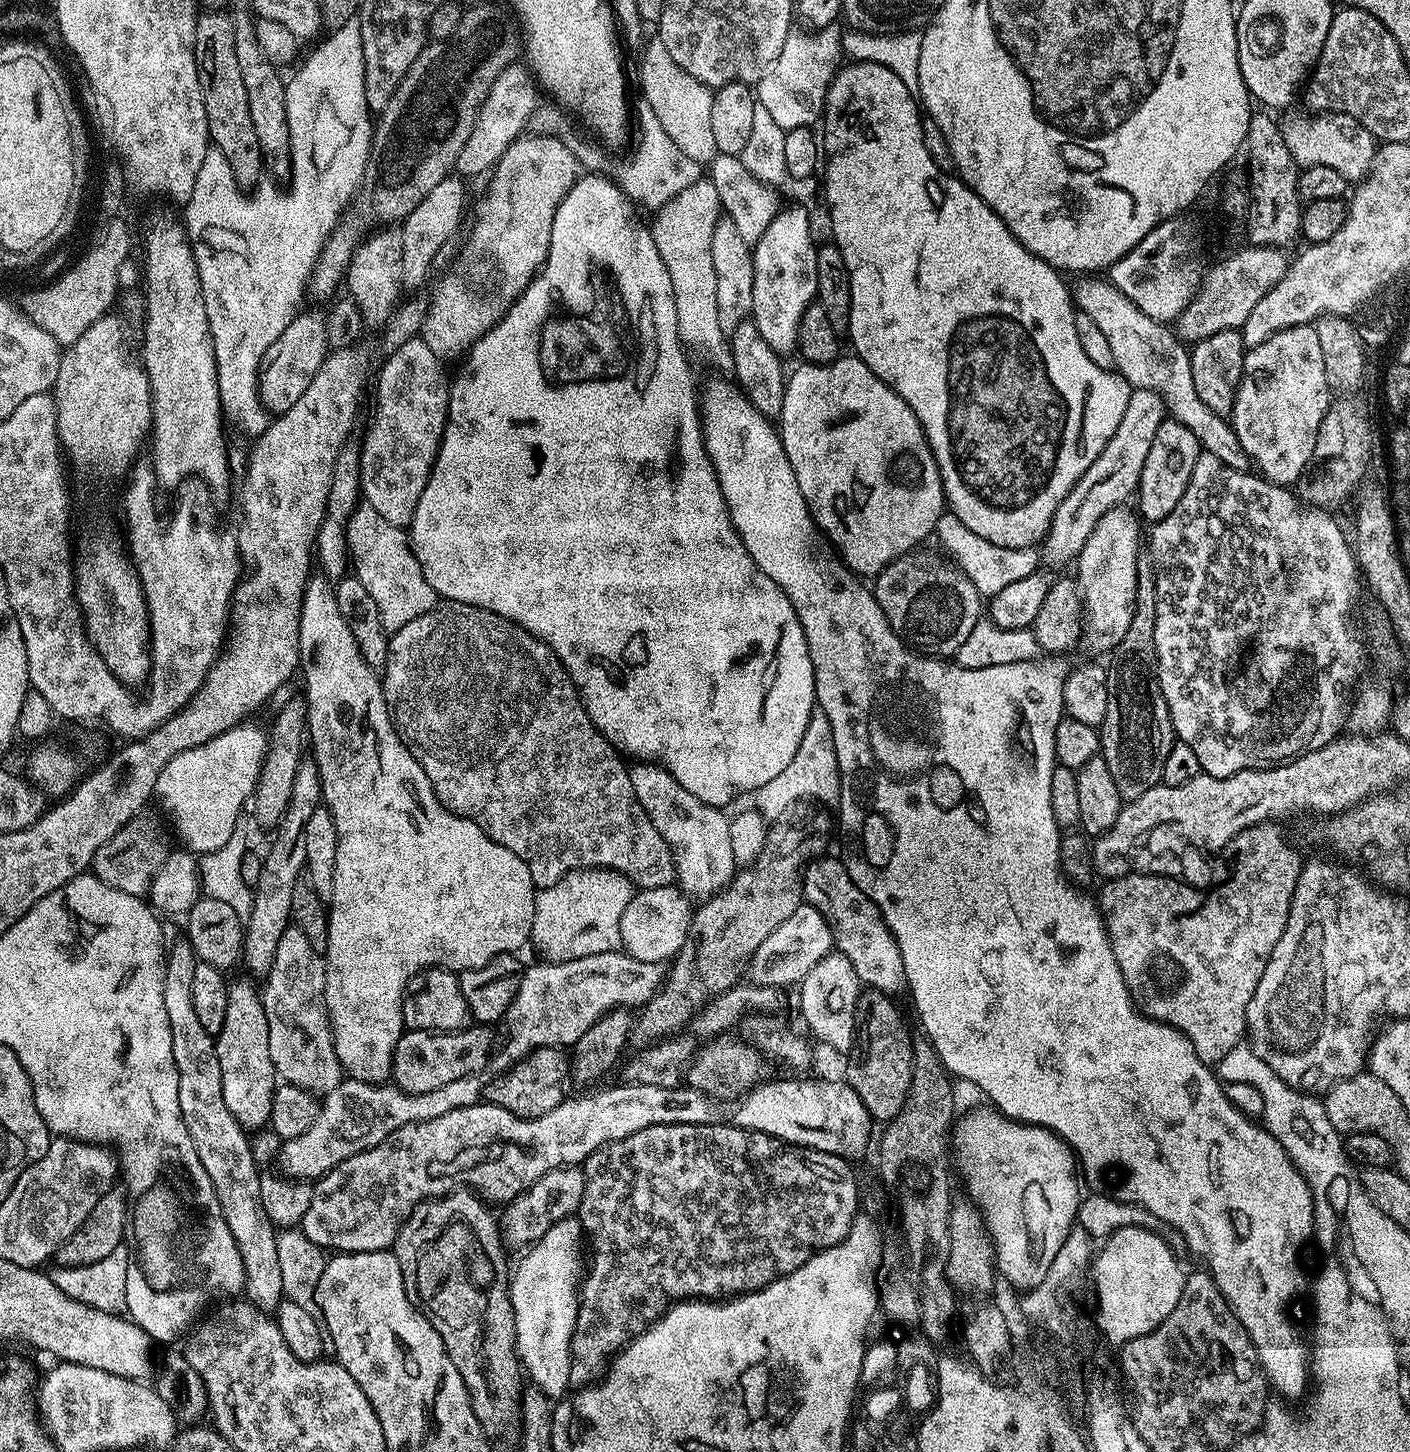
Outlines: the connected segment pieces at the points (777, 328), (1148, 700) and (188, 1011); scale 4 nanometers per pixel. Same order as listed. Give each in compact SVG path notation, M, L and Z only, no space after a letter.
M781 207L780 213L766 226L766 232L752 249L754 258L754 302L752 303L751 319L758 326L762 338L770 350L781 354L795 353L798 342L798 326L802 314L816 300L816 287L818 286L818 264L816 262L817 241L812 241L812 224L808 221L808 212L804 208Z
M1140 558L1136 562L1134 614L1126 634L1122 634L1114 649L1117 664L1108 664L1106 668L1108 705L1104 723L1098 728L1100 751L1106 766L1110 766L1114 786L1118 786L1118 794L1124 802L1137 800L1146 794L1146 790L1161 783L1162 766L1174 743L1172 719L1156 674L1155 621L1156 573L1152 571L1151 559Z
M180 938L176 945L169 947L164 962L164 985L162 999L166 1001L166 1018L170 1018L170 1042L174 1042L174 1066L178 1066L178 1102L180 1117L186 1122L186 1130L194 1142L194 1150L198 1150L198 1158L202 1166L206 1166L206 1174L210 1174L210 1182L218 1194L218 1202L222 1206L222 1214L230 1232L234 1234L235 1251L242 1254L244 1263L244 1291L249 1304L262 1311L272 1314L280 1301L285 1299L282 1288L282 1271L278 1264L276 1249L277 1231L273 1228L270 1218L266 1218L266 1210L262 1210L260 1197L261 1169L256 1169L256 1160L252 1157L252 1144L248 1141L249 1133L226 1110L226 1102L222 1098L222 1066L218 1066L216 1041L206 1034L198 1022L198 1014L194 1010L193 983L194 966L197 964L196 952L188 944L187 939Z

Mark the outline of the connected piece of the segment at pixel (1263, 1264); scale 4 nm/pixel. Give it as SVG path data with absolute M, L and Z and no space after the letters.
M731 379L728 380L712 380L709 382L708 389L706 389L705 392L703 389L702 427L704 430L704 445L708 451L709 458L712 460L714 470L718 474L718 482L722 486L722 494L726 498L728 513L732 519L732 524L736 527L736 533L738 533L742 538L742 542L746 546L746 550L750 554L750 558L754 558L754 562L758 566L758 570L762 570L762 574L769 576L769 578L771 578L772 581L774 581L774 583L776 583L786 594L786 598L790 598L790 602L798 614L798 622L802 622L802 630L806 634L806 646L810 650L810 662L814 666L814 678L816 679L816 703L818 708L825 712L826 717L830 720L830 726L833 728L834 752L837 754L838 770L840 771L840 797L838 799L838 807L840 806L840 824L844 827L845 834L848 835L848 856L845 855L843 857L844 867L847 868L850 878L858 886L858 890L862 890L862 894L869 896L869 898L871 898L878 906L881 918L886 922L886 926L892 932L893 938L898 942L898 950L901 951L902 956L902 965L905 967L905 982L907 984L906 992L907 995L912 995L912 1004L916 1007L916 1016L920 1019L921 1026L924 1027L923 1035L932 1043L932 1048L936 1051L938 1058L942 1061L944 1067L948 1069L949 1073L956 1078L961 1076L962 1079L969 1080L974 1087L981 1088L981 1090L984 1091L990 1099L992 1099L989 1101L997 1111L1003 1113L1004 1116L1008 1116L1012 1120L1019 1120L1021 1124L1036 1124L1040 1129L1048 1128L1051 1132L1055 1132L1060 1139L1067 1142L1069 1148L1072 1149L1078 1161L1079 1167L1082 1169L1083 1179L1085 1181L1088 1179L1089 1182L1093 1184L1093 1189L1099 1190L1101 1193L1107 1193L1116 1200L1123 1200L1126 1203L1140 1204L1148 1210L1157 1221L1161 1222L1161 1220L1165 1220L1166 1223L1177 1228L1177 1230L1184 1235L1184 1240L1188 1243L1189 1250L1192 1251L1198 1259L1205 1260L1205 1262L1208 1263L1208 1265L1206 1265L1206 1271L1208 1275L1214 1278L1214 1282L1218 1286L1218 1290L1223 1292L1226 1302L1232 1308L1232 1313L1234 1313L1234 1315L1240 1320L1241 1326L1244 1327L1246 1334L1252 1340L1253 1346L1256 1347L1256 1359L1260 1361L1260 1369L1264 1371L1269 1385L1271 1385L1275 1391L1277 1388L1277 1390L1285 1396L1285 1398L1283 1397L1285 1401L1298 1399L1304 1391L1307 1393L1310 1388L1310 1344L1309 1341L1307 1344L1307 1342L1300 1337L1300 1332L1296 1329L1295 1322L1288 1317L1288 1307L1291 1306L1292 1299L1294 1299L1295 1296L1300 1296L1303 1292L1305 1295L1310 1288L1310 1276L1308 1280L1308 1272L1304 1269L1304 1260L1300 1257L1304 1252L1304 1247L1306 1247L1308 1243L1310 1245L1313 1243L1314 1233L1316 1231L1316 1207L1312 1201L1312 1191L1308 1185L1309 1177L1305 1175L1305 1173L1299 1172L1298 1169L1296 1169L1296 1160L1290 1155L1288 1149L1284 1147L1284 1143L1274 1134L1270 1134L1263 1123L1257 1122L1253 1117L1247 1116L1245 1112L1240 1112L1236 1107L1234 1107L1234 1105L1232 1105L1232 1100L1228 1097L1221 1077L1217 1075L1209 1065L1205 1064L1202 1058L1198 1058L1198 1054L1192 1045L1191 1038L1186 1034L1182 1034L1174 1026L1163 1024L1160 1020L1154 1020L1151 1016L1144 1015L1136 1001L1132 998L1132 991L1128 989L1126 978L1122 976L1122 970L1118 966L1118 958L1114 956L1112 943L1108 937L1108 931L1104 928L1104 918L1100 914L1097 901L1093 899L1093 897L1091 900L1091 898L1084 893L1087 891L1081 890L1077 885L1073 884L1071 880L1062 878L1060 870L1060 837L1062 835L1062 829L1060 824L1057 823L1054 818L1054 806L1050 806L1048 804L1048 779L1052 777L1054 770L1058 766L1056 762L1056 751L1054 750L1054 734L1056 733L1057 719L1065 715L1063 686L1064 680L1067 678L1070 671L1070 664L1067 664L1067 662L1064 661L1067 659L1064 658L1037 658L1034 660L1023 660L1022 662L999 664L998 666L964 668L961 664L949 662L944 658L925 656L905 644L904 641L900 639L900 635L898 635L890 626L890 622L886 618L886 614L882 614L882 610L878 606L873 589L869 587L869 585L867 588L867 586L864 585L867 583L861 582L857 579L853 573L848 571L847 567L845 567L843 563L836 562L836 565L832 568L831 562L828 561L827 554L820 549L820 540L822 541L821 533L818 531L816 522L813 520L810 510L806 506L806 498L802 498L802 490L798 490L798 478L794 474L794 466L790 466L790 458L786 456L786 450L780 441L780 433L777 425L773 423L769 417L763 416L763 414L758 410L754 410L754 406L744 396L743 392L740 391L739 387L737 387Z

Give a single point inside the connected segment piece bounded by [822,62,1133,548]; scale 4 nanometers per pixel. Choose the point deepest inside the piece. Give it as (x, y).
(978, 336)

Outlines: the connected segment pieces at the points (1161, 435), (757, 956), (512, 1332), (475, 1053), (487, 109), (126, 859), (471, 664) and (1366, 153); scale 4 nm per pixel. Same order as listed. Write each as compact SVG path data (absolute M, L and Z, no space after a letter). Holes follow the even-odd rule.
M1166 418L1158 426L1154 434L1154 442L1150 442L1150 454L1146 454L1146 466L1142 466L1142 478L1138 489L1138 512L1148 522L1155 522L1166 518L1174 506L1186 494L1186 486L1190 482L1190 474L1194 474L1194 462L1198 462L1201 454L1201 446L1198 438L1182 422ZM1144 515L1144 516L1143 516Z
M801 903L800 908L794 910L794 914L790 914L790 918L786 918L786 922L782 922L782 926L778 926L778 930L774 930L762 946L758 946L758 950L754 950L746 965L747 979L749 976L752 979L749 981L757 988L781 989L784 984L799 985L833 948L832 928L824 915L816 908Z
M457 1190L449 1192L448 1195L439 1198L429 1198L412 1211L404 1222L404 1227L400 1233L396 1235L394 1251L398 1258L398 1270L402 1270L402 1282L406 1294L410 1298L410 1302L416 1309L423 1314L430 1322L430 1326L434 1326L434 1330L442 1338L446 1354L454 1362L454 1366L458 1370L458 1374L462 1374L462 1382L468 1391L468 1397L472 1403L474 1414L478 1418L481 1428L489 1434L495 1432L504 1432L512 1423L517 1423L520 1416L520 1405L522 1403L522 1383L520 1384L520 1376L522 1380L522 1365L520 1357L516 1355L516 1319L514 1318L514 1310L512 1309L512 1297L510 1295L510 1280L507 1275L500 1276L496 1280L496 1260L492 1257L492 1252L488 1249L487 1236L497 1235L498 1220L488 1213L489 1205L481 1200L475 1192L471 1190Z
M469 1026L462 1032L405 1031L394 1050L391 1083L410 1094L426 1094L438 1090L438 1086L479 1073L479 1068L487 1060L489 1063L494 1052L492 1031L488 1026Z
M523 63L506 66L506 70L498 74L494 86L490 86L490 94L486 94L486 102L482 102L474 130L470 130L470 138L466 138L466 146L462 146L456 159L455 171L461 177L473 178L482 171L495 169L502 154L506 154L508 147L528 128L528 120L538 109L536 92L538 84Z
M141 814L130 818L130 822L126 822L126 826L122 826L122 830L114 834L114 838L110 838L110 842L106 842L96 851L90 869L91 875L106 882L106 886L114 886L114 890L122 890L122 894L141 898L149 895L154 874L162 870L162 862L166 862L170 851L169 829L160 825L159 815L148 815Z
M444 600L426 610L426 614L414 618L414 622L406 622L406 626L391 633L386 666L382 669L382 683L386 706L396 733L408 747L410 754L414 754L418 766L426 770L426 778L430 778L434 794L442 802L442 806L454 815L477 824L494 842L506 846L506 850L514 850L514 854L518 854L518 858L526 862L530 878L536 883L537 889L554 886L563 876L579 868L612 868L628 877L637 889L666 887L675 881L676 859L672 856L666 838L662 838L654 822L650 822L646 810L636 803L634 786L630 786L629 765L594 726L580 691L554 650L546 646L546 642L531 636L522 626L490 610L482 610L473 604Z
M1323 112L1309 115L1309 117L1296 116L1286 122L1283 121L1281 125L1283 140L1286 142L1286 146L1289 147L1291 157L1294 158L1297 167L1303 170L1310 166L1331 166L1349 182L1362 180L1372 167L1372 160L1378 147L1378 142L1371 132L1352 116L1342 113Z

